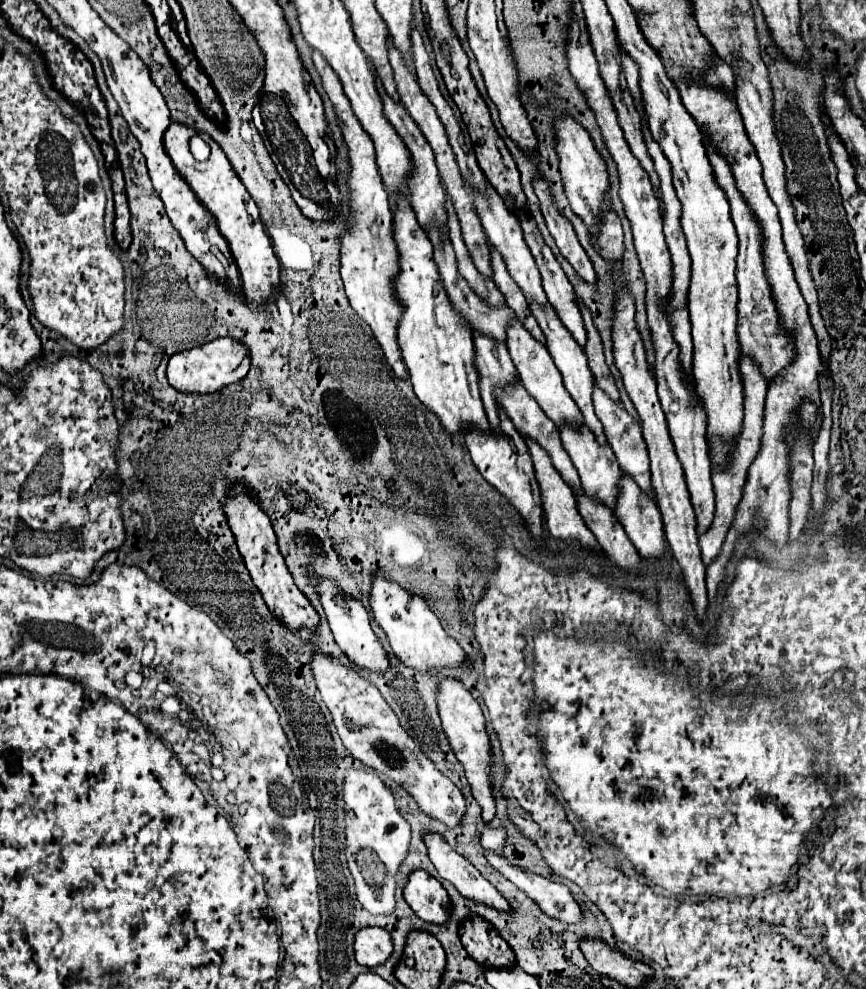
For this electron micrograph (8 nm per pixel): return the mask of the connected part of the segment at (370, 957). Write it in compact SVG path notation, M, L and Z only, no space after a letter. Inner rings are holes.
M365 926L355 932L355 960L363 966L377 966L385 962L393 952L391 936L379 926Z

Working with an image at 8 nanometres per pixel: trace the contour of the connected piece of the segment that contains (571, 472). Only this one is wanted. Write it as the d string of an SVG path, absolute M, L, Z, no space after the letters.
M517 382L517 390L513 390L513 394L497 394L497 402L501 404L501 408L505 406L505 412L509 414L509 418L513 420L513 424L515 424L515 428L519 430L519 432L525 432L525 434L529 434L531 438L535 438L547 452L549 452L549 456L553 458L553 466L559 470L559 474L563 476L563 480L573 488L573 492L577 494L577 492L581 492L581 482L579 482L579 474L577 474L577 470L575 470L575 466L573 466L573 462L571 462L571 458L569 458L569 454L565 452L565 448L561 446L561 440L559 440L559 430L557 430L557 426L545 416L545 412L537 406L537 402L529 396L529 392L521 386L521 382Z

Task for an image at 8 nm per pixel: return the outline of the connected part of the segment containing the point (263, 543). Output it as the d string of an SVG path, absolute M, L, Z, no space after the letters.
M233 482L233 486L229 486L229 494L227 494L227 502L225 502L223 510L225 510L225 518L229 522L229 528L233 530L239 554L243 556L243 562L245 562L255 586L263 594L263 600L265 600L267 608L271 610L271 614L275 618L279 618L283 624L287 624L293 632L303 626L317 630L319 616L313 610L313 606L309 604L309 600L295 586L293 576L289 574L287 564L279 552L271 520L261 510L261 506L257 506L257 496L243 482Z

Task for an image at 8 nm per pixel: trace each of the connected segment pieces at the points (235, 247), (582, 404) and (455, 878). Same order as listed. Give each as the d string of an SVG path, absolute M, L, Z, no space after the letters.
M173 122L165 132L165 150L167 150L169 158L173 160L175 168L181 172L181 176L187 180L187 184L193 188L197 198L201 198L205 208L217 218L217 226L219 226L221 234L225 236L225 240L229 242L233 258L239 266L239 272L243 278L243 292L245 292L249 304L253 304L253 306L267 304L273 300L273 288L275 286L279 288L279 284L281 284L279 282L281 266L279 266L279 260L275 258L273 246L265 232L265 226L259 218L259 210L257 210L253 198L249 196L249 192L245 190L243 182L237 178L235 170L231 168L231 162L227 160L225 152L221 150L221 146L217 146L217 142L213 142L213 138L209 138L209 134L205 134L205 132L199 134L211 146L209 160L197 162L193 158L193 154L189 150L189 140L193 134L197 134L193 128Z
M529 304L529 310L531 314L537 318L543 334L545 334L545 342L547 342L547 350L551 354L551 358L555 360L555 366L559 368L559 372L563 374L563 384L567 388L567 392L571 394L571 398L575 400L575 404L579 406L583 418L585 418L585 424L597 434L597 440L601 444L607 442L605 434L603 434L603 426L601 422L597 420L595 416L595 410L593 410L593 400L591 400L591 394L593 394L593 372L589 370L587 366L587 358L585 358L585 352L581 346L577 346L575 338L569 334L569 330L565 330L565 326L561 326L561 320L557 318L557 312L553 310L553 306L545 304L545 306L537 306L537 304Z
M427 832L423 836L423 842L427 846L427 854L441 874L441 878L449 880L465 898L471 898L475 902L485 902L491 908L497 910L511 910L505 898L497 892L495 886L491 886L479 870L461 854L457 854L439 834Z

